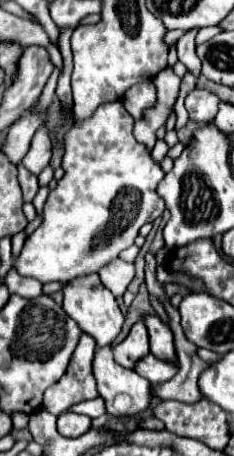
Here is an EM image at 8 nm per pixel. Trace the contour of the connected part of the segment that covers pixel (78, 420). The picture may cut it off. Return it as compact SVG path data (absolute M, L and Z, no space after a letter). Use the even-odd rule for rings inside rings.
M66 412L66 414L58 416L58 430L66 438L78 438L80 434L88 432L90 426L92 426L92 418L84 416L84 414Z

